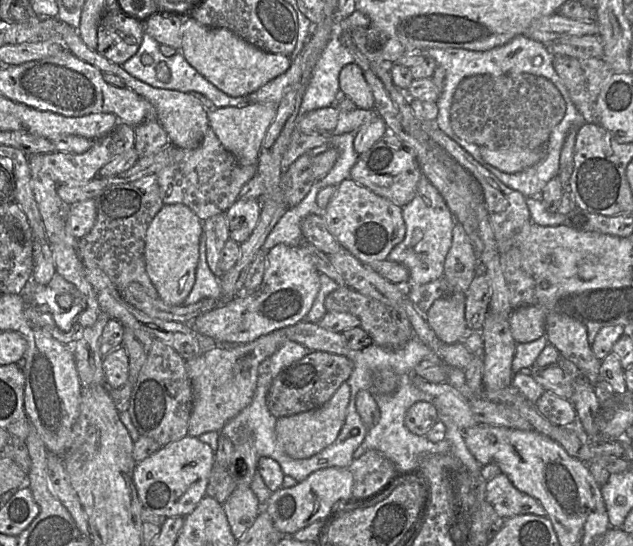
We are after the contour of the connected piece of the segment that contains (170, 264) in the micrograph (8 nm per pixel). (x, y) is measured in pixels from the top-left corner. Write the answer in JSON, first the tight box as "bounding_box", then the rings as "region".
{"bounding_box":[146,203,203,305],"region":[[[180,203],[164,204],[148,227],[146,271],[159,297],[169,305],[182,305],[194,286],[202,233],[203,222],[188,206]]]}

